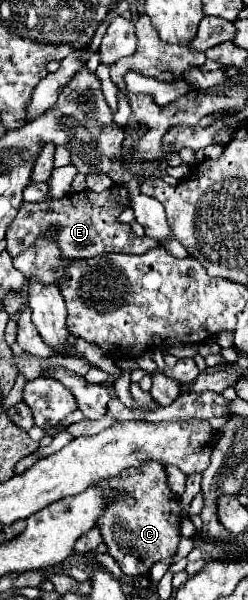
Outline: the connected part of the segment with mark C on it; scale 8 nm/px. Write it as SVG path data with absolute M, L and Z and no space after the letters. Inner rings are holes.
M145 463L123 471L123 475L109 479L109 487L123 491L125 495L107 507L105 515L97 521L103 541L109 553L121 565L125 575L139 577L147 573L157 561L173 557L179 547L179 501L167 487L167 473L161 463ZM129 505L129 507L125 507Z

